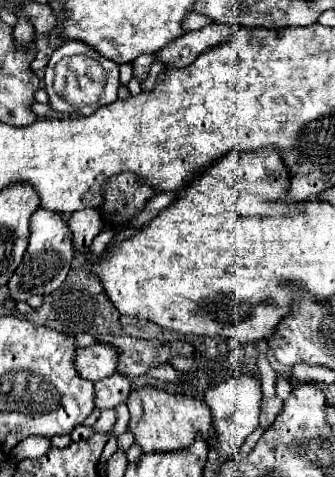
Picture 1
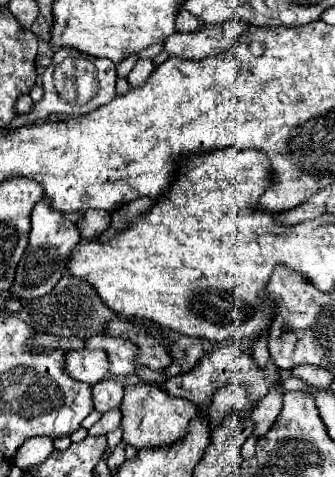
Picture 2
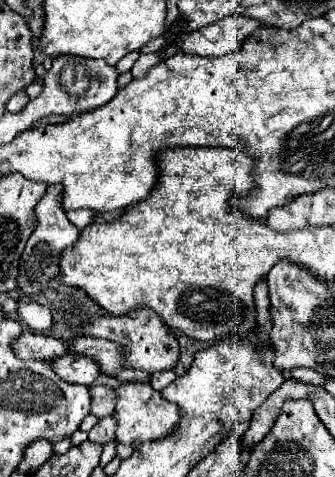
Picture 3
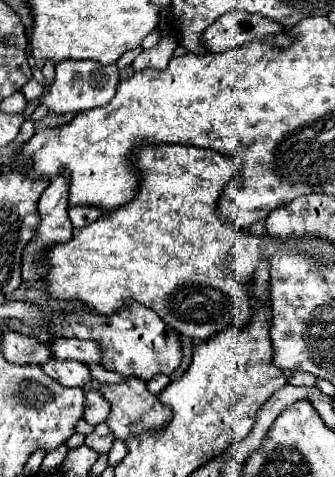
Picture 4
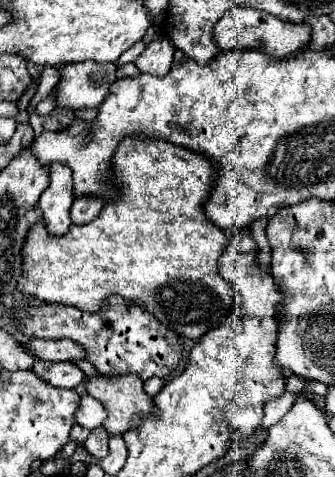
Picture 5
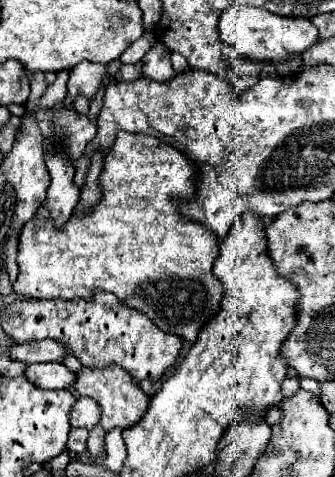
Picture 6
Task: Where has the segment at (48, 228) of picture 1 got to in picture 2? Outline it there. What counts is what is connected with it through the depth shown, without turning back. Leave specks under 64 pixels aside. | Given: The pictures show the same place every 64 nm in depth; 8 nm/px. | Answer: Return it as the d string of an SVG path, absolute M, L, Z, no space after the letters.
M42 198L34 210L32 210L32 230L30 230L30 242L28 248L18 264L14 284L10 292L20 298L42 298L54 290L58 280L64 276L64 270L68 268L68 260L72 256L72 248L80 242L80 234L76 226L72 226L70 220L64 218L62 212L56 212L48 206L48 200Z

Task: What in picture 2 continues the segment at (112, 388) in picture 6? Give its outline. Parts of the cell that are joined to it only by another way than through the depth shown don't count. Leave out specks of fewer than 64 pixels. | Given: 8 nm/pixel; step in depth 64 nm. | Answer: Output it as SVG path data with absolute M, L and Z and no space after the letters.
M156 384L126 386L120 410L122 410L122 438L130 446L136 446L138 450L170 446L170 444L184 440L192 418L200 418L200 410L196 404L192 404L184 398L168 396Z

